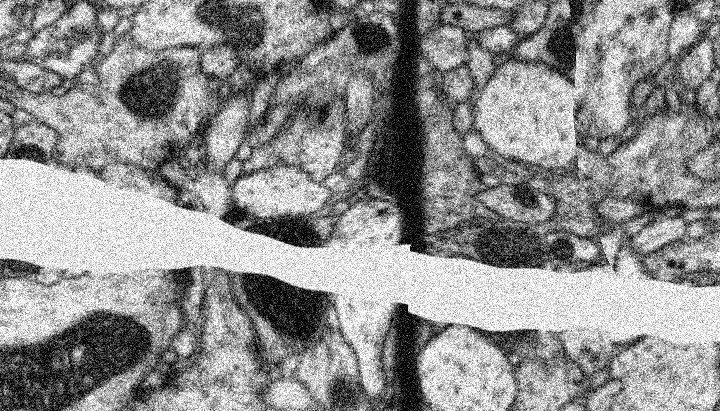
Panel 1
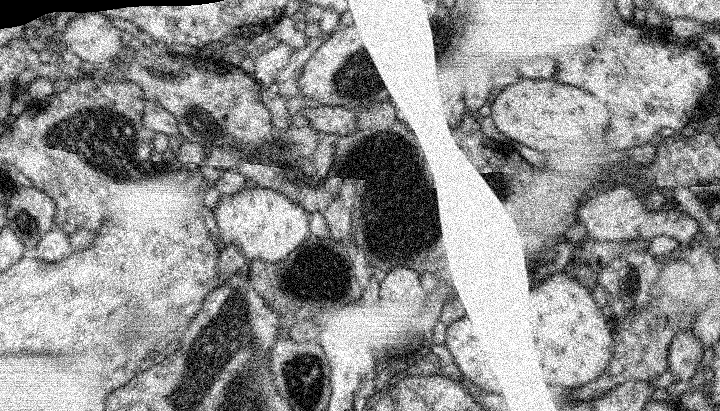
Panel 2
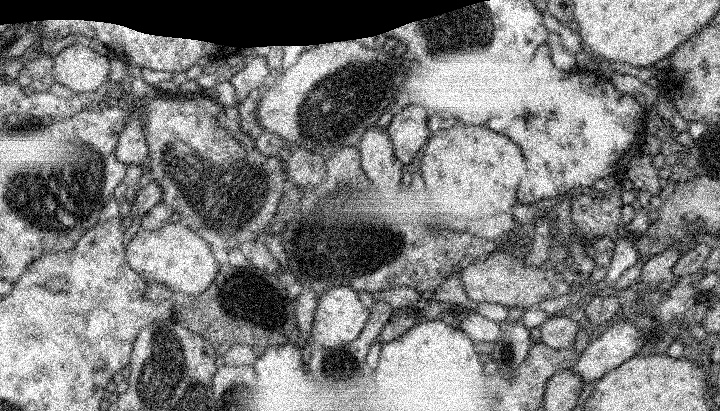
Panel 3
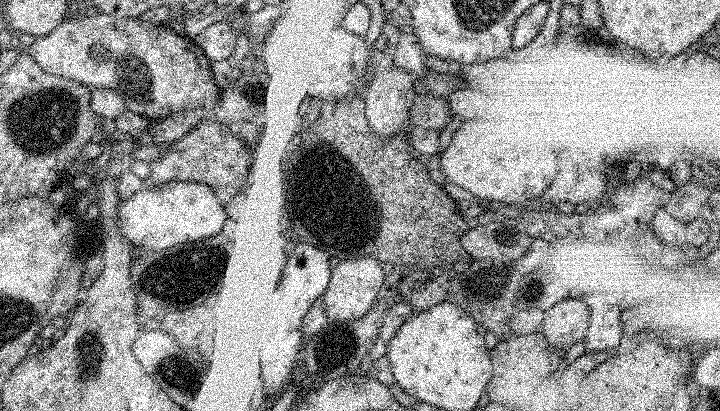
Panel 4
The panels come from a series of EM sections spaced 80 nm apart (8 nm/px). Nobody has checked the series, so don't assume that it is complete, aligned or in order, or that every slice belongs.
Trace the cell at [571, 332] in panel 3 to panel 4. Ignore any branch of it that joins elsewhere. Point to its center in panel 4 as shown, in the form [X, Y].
[566, 323]

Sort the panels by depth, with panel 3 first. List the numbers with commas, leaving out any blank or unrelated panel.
3, 2, 4, 1

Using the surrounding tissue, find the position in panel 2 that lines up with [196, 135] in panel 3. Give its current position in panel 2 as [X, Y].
[224, 107]

